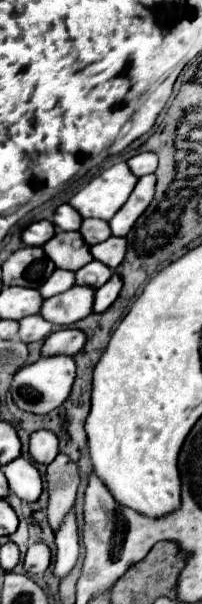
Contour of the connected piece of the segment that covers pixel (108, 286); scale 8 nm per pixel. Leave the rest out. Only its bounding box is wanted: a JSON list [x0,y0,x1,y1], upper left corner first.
[94,272,122,312]

